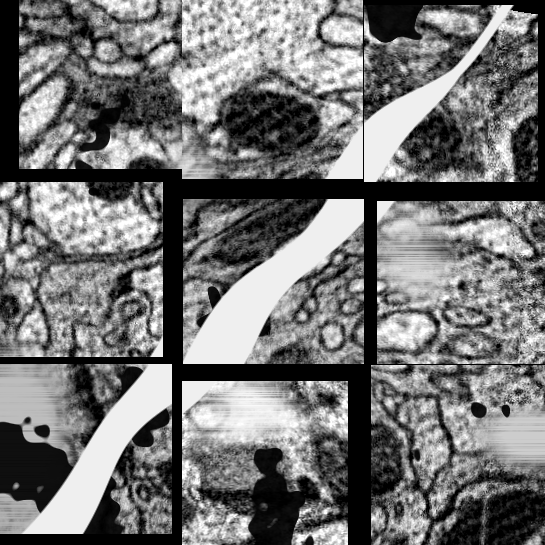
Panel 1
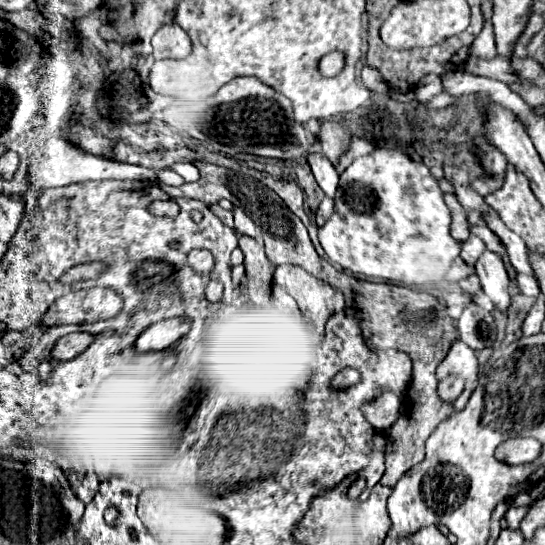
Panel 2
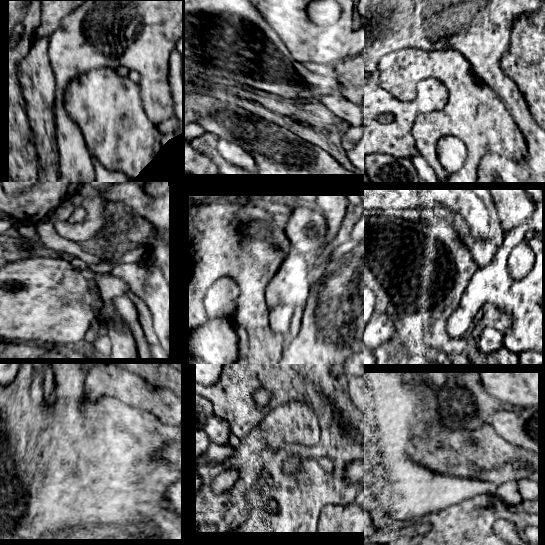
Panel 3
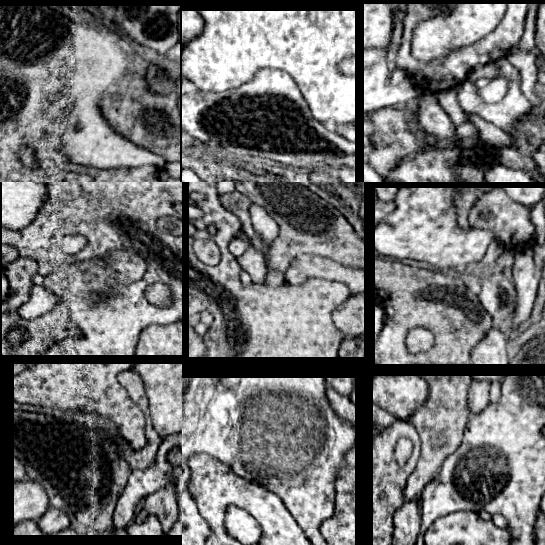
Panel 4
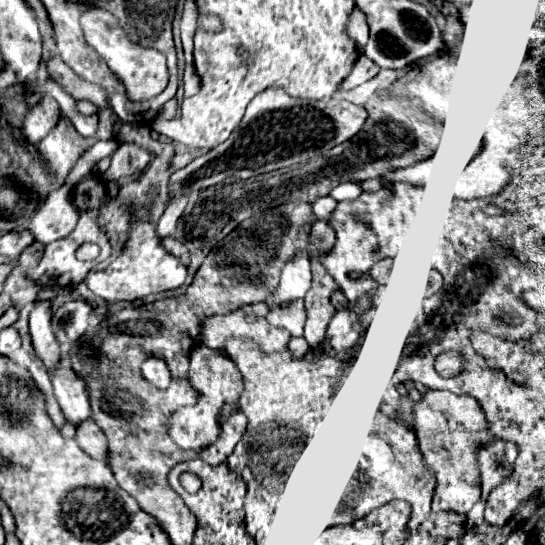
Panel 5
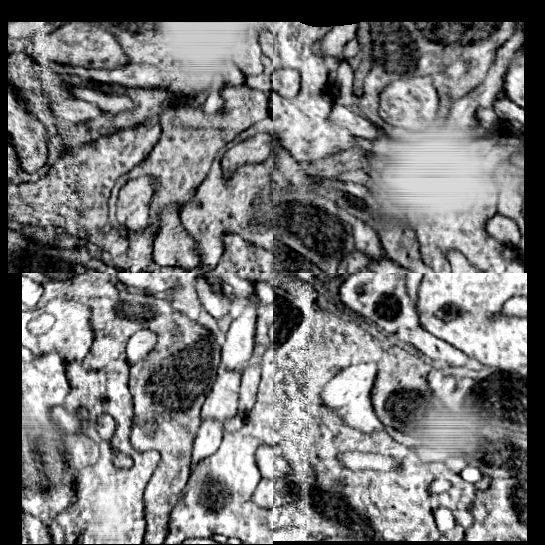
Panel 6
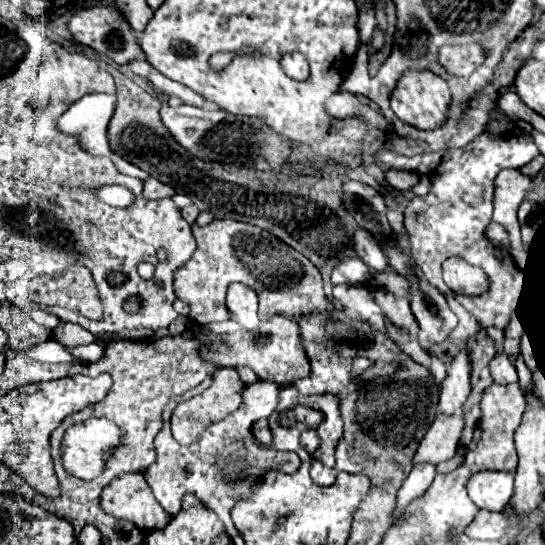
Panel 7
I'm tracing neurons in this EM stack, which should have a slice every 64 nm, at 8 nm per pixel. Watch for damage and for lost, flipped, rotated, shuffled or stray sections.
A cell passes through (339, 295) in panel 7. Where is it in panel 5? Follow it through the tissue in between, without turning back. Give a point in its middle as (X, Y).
(144, 267)

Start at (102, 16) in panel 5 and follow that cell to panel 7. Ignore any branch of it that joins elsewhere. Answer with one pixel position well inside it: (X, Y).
(420, 99)

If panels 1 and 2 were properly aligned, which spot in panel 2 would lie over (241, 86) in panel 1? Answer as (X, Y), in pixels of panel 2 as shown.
(271, 92)

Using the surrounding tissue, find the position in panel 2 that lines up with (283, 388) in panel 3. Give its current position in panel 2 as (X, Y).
(81, 275)

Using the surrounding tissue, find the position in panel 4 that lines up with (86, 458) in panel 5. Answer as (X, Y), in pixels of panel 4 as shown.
(482, 424)

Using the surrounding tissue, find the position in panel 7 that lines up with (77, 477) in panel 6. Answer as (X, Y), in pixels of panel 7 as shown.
(269, 481)

